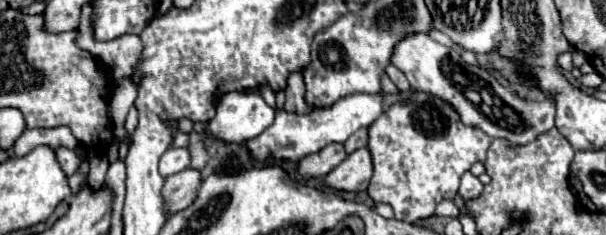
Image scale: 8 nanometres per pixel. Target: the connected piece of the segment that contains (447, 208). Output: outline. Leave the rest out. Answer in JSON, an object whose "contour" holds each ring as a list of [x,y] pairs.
{"contour":[[[444,200],[444,202],[438,204],[438,208],[436,208],[434,214],[436,214],[436,216],[450,216],[450,218],[456,218],[460,212],[458,212],[458,206],[456,206],[454,202]]]}

